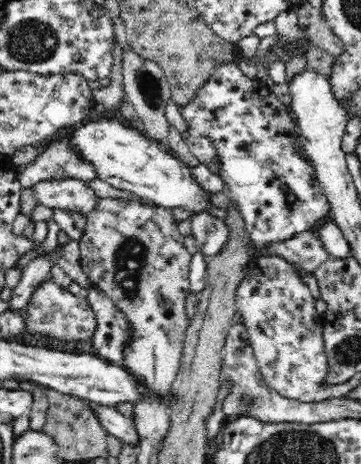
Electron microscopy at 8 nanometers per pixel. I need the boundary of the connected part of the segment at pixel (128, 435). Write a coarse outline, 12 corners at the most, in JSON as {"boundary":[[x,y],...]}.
{"boundary":[[86,402],[108,433],[137,446],[132,418],[116,407]]}

